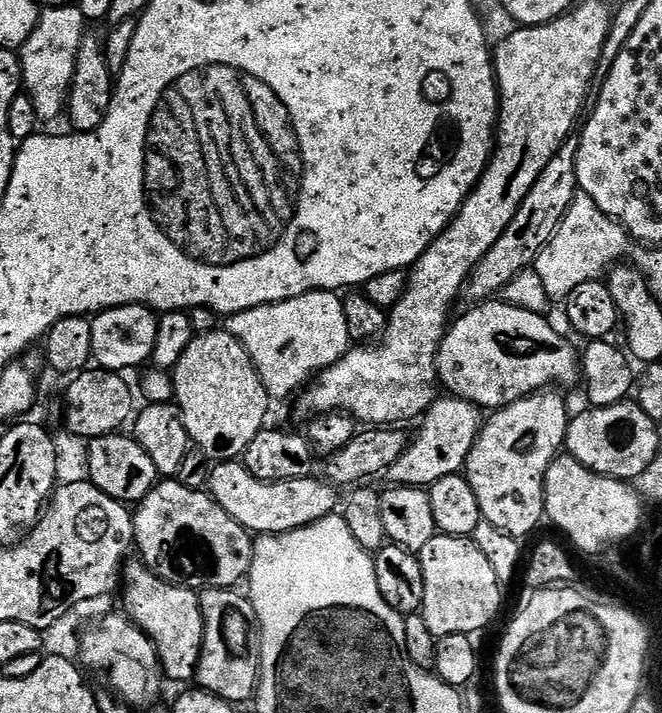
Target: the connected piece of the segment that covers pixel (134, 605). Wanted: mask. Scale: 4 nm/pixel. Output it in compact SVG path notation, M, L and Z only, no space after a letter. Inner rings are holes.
M143 562L125 563L122 569L123 615L137 624L154 642L165 677L191 681L200 661L204 641L204 619L197 589L171 584L155 576Z

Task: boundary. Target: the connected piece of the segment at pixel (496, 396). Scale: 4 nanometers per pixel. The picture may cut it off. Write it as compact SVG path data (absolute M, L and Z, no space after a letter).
M493 298L487 302L480 302L469 308L472 309L470 309L457 324L455 321L455 323L449 327L448 331L444 333L444 340L440 344L440 353L436 355L436 375L439 383L443 385L443 387L445 384L445 386L452 391L449 393L451 393L453 397L461 400L468 400L481 410L499 410L506 406L510 406L514 402L518 402L522 398L532 395L533 392L547 389L549 386L560 386L556 384L572 384L575 380L577 383L577 381L581 379L582 360L578 355L578 348L575 348L575 346L572 345L550 321L548 321L549 317L547 315L539 316L530 310L522 310L513 304L505 304L503 299L500 298Z

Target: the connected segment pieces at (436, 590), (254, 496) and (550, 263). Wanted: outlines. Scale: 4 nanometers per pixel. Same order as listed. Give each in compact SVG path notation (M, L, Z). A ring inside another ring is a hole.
M438 534L418 553L422 582L426 582L422 615L430 634L436 637L477 634L500 612L502 585L494 574L486 554L471 539Z
M239 459L221 460L211 465L206 491L213 502L222 506L222 510L226 510L230 518L234 518L234 522L241 524L247 532L267 538L316 524L337 511L337 489L327 479L316 479L315 475L311 475L264 482L262 478L254 478L254 474L250 474L250 470L246 470Z
M577 191L574 202L566 210L552 241L538 254L534 270L542 278L549 301L567 300L570 290L582 282L599 280L634 247L634 241L627 230L603 212L594 198Z

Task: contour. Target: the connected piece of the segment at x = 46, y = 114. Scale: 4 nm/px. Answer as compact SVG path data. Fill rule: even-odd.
M76 6L70 8L47 8L40 13L40 21L19 49L20 74L22 88L34 102L34 110L41 122L61 119L66 108L68 90L72 86L72 79L76 73L76 59L80 43L86 35L86 21Z

